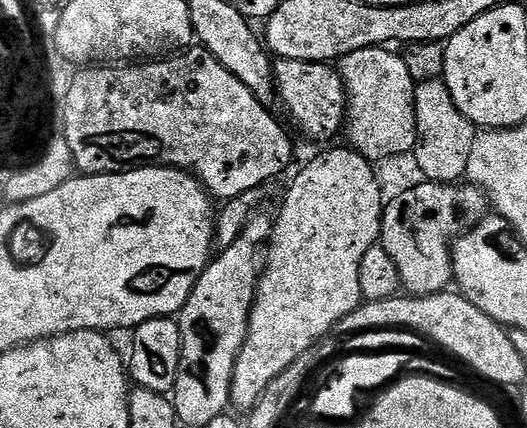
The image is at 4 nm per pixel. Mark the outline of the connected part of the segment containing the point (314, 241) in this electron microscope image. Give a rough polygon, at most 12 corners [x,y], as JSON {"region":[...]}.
{"region":[[328,150],[275,215],[231,405],[361,304],[385,204]]}

